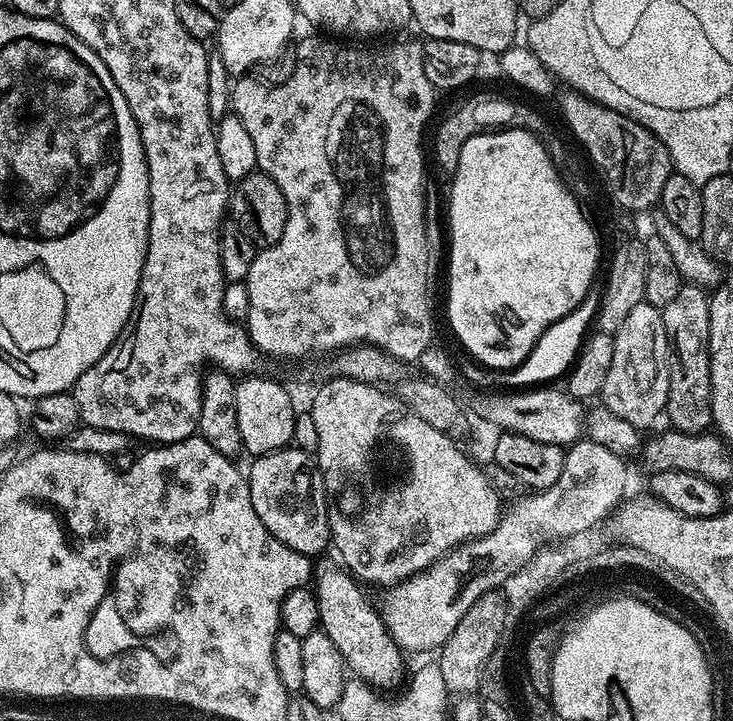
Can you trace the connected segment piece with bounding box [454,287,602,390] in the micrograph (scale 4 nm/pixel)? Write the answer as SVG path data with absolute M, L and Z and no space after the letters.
M595 287L588 290L584 302L577 304L574 311L563 316L558 322L554 322L545 330L542 337L535 343L534 350L530 352L527 358L515 369L510 371L491 370L479 365L472 357L461 356L455 359L458 374L466 379L471 387L488 390L494 386L506 386L508 390L520 390L530 388L541 384L546 384L561 375L563 377L573 366L580 351L583 348L587 335L587 328L593 323L596 313L599 311L600 297L602 293Z

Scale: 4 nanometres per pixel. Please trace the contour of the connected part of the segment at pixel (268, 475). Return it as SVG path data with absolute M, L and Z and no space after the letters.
M289 446L255 457L251 463L252 469L246 472L250 498L266 530L278 542L290 546L290 550L298 550L309 558L319 557L323 553L320 551L329 547L331 526L328 524L330 504L315 459L301 448Z

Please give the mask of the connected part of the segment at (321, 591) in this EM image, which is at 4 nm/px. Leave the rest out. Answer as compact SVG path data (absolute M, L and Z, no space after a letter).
M320 558L314 564L314 591L318 602L318 614L320 615L319 627L338 646L340 656L345 665L350 669L353 677L360 677L376 690L382 688L396 688L400 684L400 679L404 676L405 653L392 640L392 635L388 633L388 625L385 617L376 613L376 608L364 597L365 589L361 587L355 576L342 567L341 561L336 558L324 560Z

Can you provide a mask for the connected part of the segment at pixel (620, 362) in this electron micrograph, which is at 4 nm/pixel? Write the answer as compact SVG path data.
M642 303L634 306L634 310L630 310L630 314L626 318L626 322L622 322L622 326L613 335L614 358L611 359L610 370L607 371L605 385L602 386L599 395L604 398L602 400L603 407L608 408L620 418L632 423L639 430L646 430L656 419L661 419L662 413L668 407L668 391L670 390L670 370L668 369L668 343L666 342L666 326L664 325L664 314L659 308L655 308L653 304Z

